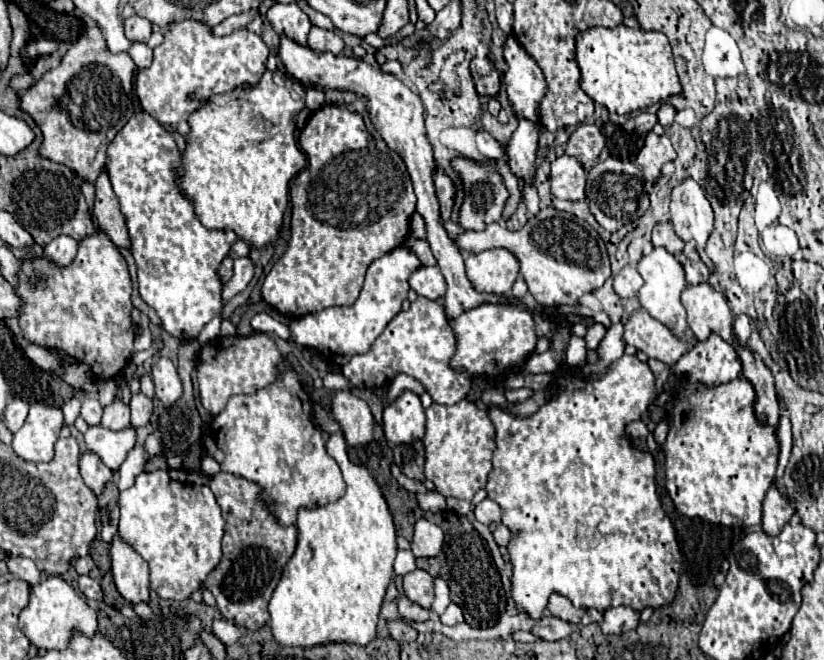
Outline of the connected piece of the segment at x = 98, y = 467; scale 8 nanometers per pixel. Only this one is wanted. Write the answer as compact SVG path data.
M84 450L80 454L78 464L84 482L96 492L96 496L100 496L106 484L112 480L112 470L106 468L106 464L102 464L102 460L98 460L98 456L94 456L94 452L90 450Z

